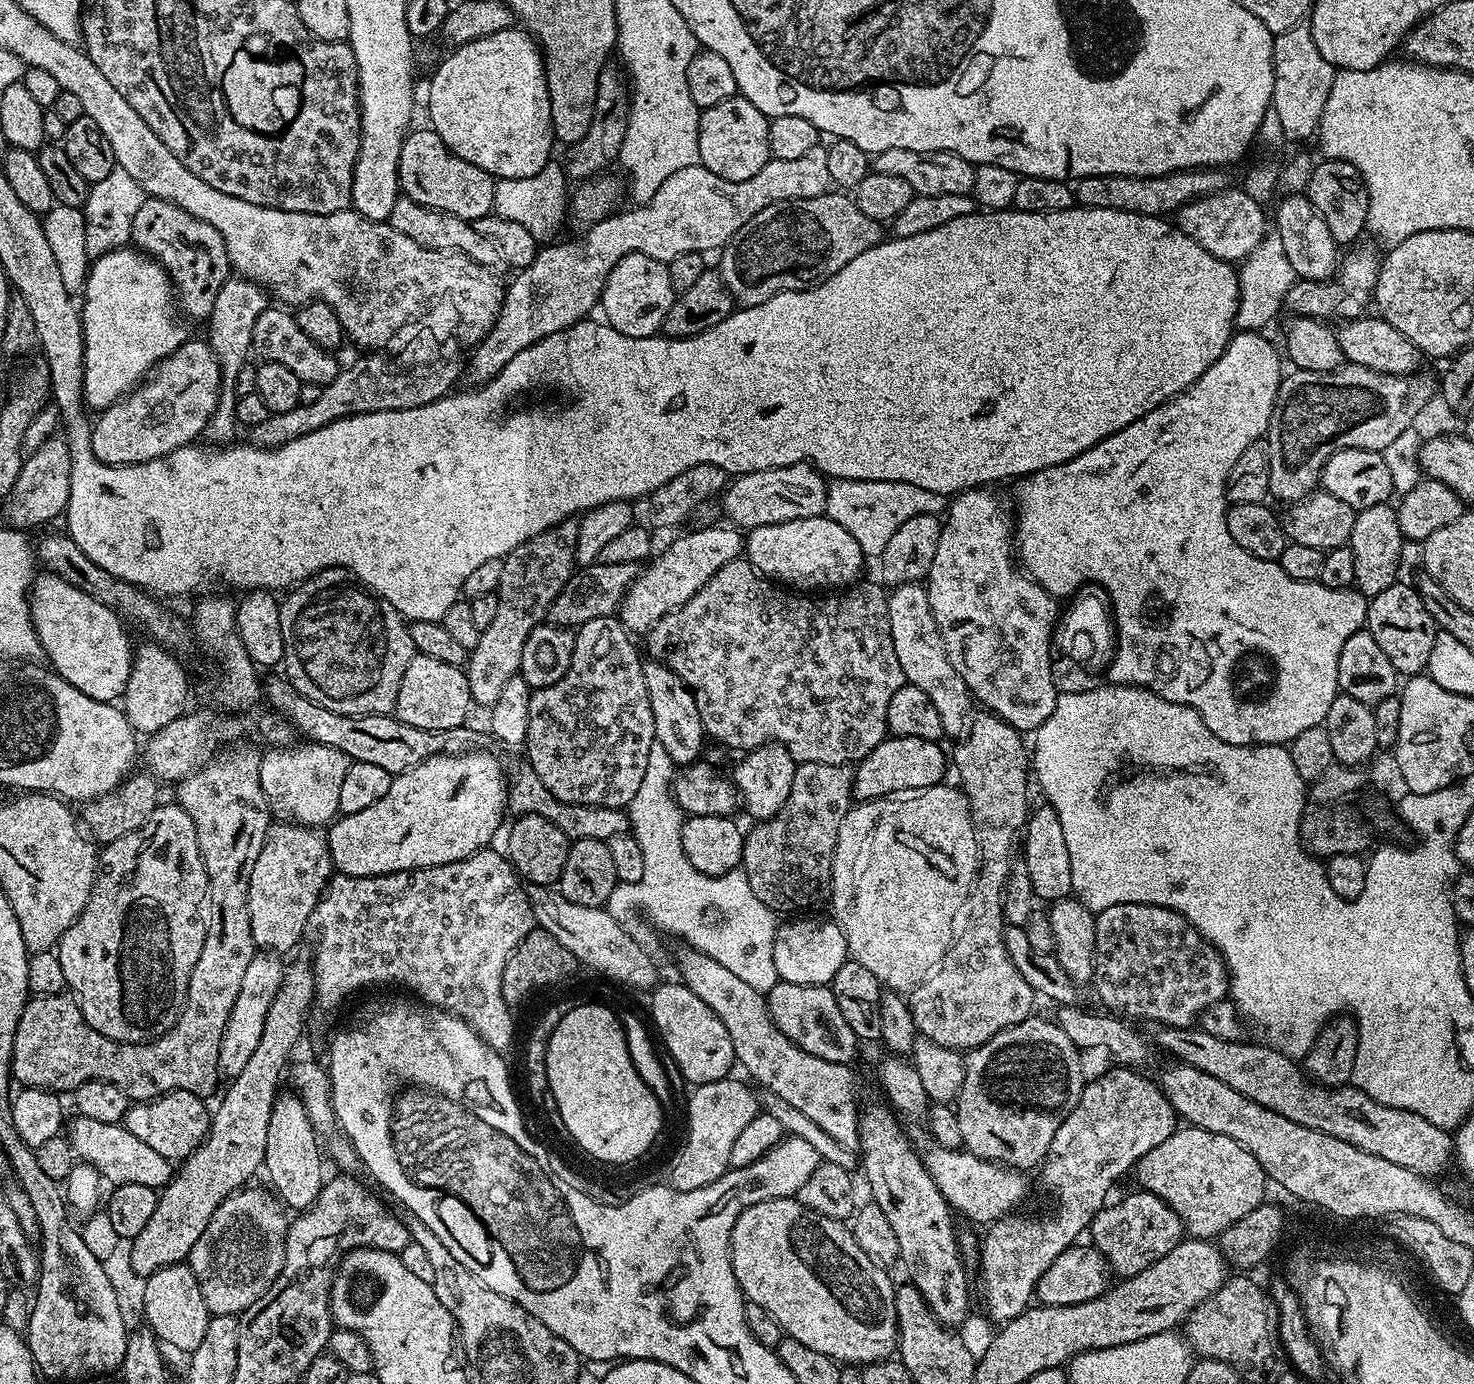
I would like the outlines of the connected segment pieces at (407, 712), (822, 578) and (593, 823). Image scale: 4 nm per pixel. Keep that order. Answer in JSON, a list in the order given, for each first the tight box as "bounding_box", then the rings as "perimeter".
[{"bounding_box":[394,654,474,730],"perimeter":[[[419,654],[412,657],[398,689],[394,711],[397,720],[406,722],[406,726],[418,726],[418,730],[454,730],[465,727],[467,720],[464,719],[471,708],[474,708],[474,701],[468,674],[463,667],[455,668],[446,662],[438,662],[438,658],[426,658]]]},{"bounding_box":[746,514,866,590],"perimeter":[[[827,514],[751,529],[746,536],[746,560],[761,576],[796,590],[847,589],[863,577],[866,563],[862,546]]]},{"bounding_box":[508,766,630,842],"perimeter":[[[527,766],[516,768],[513,772],[511,769],[508,780],[508,807],[516,814],[538,814],[554,822],[554,826],[558,826],[558,830],[562,830],[562,834],[566,834],[569,841],[594,838],[606,842],[614,834],[622,834],[630,828],[627,811],[602,806],[582,806],[554,798],[554,794],[550,794],[550,790],[542,786],[542,778],[538,778],[538,774],[534,774],[534,770]]]}]

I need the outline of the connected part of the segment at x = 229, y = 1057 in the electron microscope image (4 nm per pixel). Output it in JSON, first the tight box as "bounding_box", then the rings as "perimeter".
{"bounding_box":[218,950,286,1078],"perimeter":[[[260,950],[250,962],[250,966],[246,966],[242,987],[238,989],[238,999],[234,1002],[234,1010],[230,1010],[230,1018],[224,1027],[218,1050],[221,1077],[231,1078],[242,1074],[246,1062],[250,1062],[250,1054],[254,1054],[258,1038],[262,1038],[262,1026],[266,1026],[266,1013],[270,1010],[270,1002],[274,1002],[274,994],[278,994],[278,986],[282,986],[286,964],[280,960],[283,959],[279,955]]]}

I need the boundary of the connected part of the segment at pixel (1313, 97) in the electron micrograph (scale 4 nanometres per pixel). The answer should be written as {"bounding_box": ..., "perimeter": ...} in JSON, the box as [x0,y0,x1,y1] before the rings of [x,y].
{"bounding_box":[1272,22,1336,141],"perimeter":[[[1304,22],[1288,31],[1277,33],[1273,39],[1275,84],[1272,95],[1273,112],[1281,119],[1287,141],[1306,140],[1317,133],[1326,100],[1333,86],[1336,69],[1318,53],[1311,27]]]}

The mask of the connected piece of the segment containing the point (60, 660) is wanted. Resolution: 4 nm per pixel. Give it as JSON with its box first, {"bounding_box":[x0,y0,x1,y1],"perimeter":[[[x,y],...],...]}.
{"bounding_box":[30,574,134,704],"perimeter":[[[55,574],[37,575],[30,593],[32,621],[47,663],[70,686],[90,698],[107,704],[119,701],[126,690],[133,668],[134,643],[128,637],[125,621],[110,606],[102,606],[74,590],[70,582]]]}

